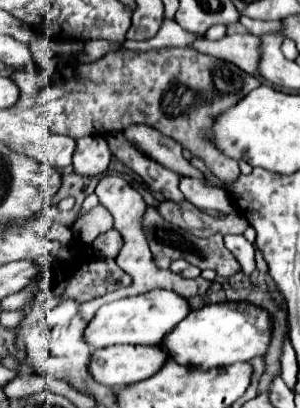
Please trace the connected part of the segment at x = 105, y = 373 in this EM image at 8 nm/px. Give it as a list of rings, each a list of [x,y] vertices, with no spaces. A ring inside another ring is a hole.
[[[113,345],[93,353],[89,371],[107,387],[133,385],[153,377],[169,355],[161,345]]]

